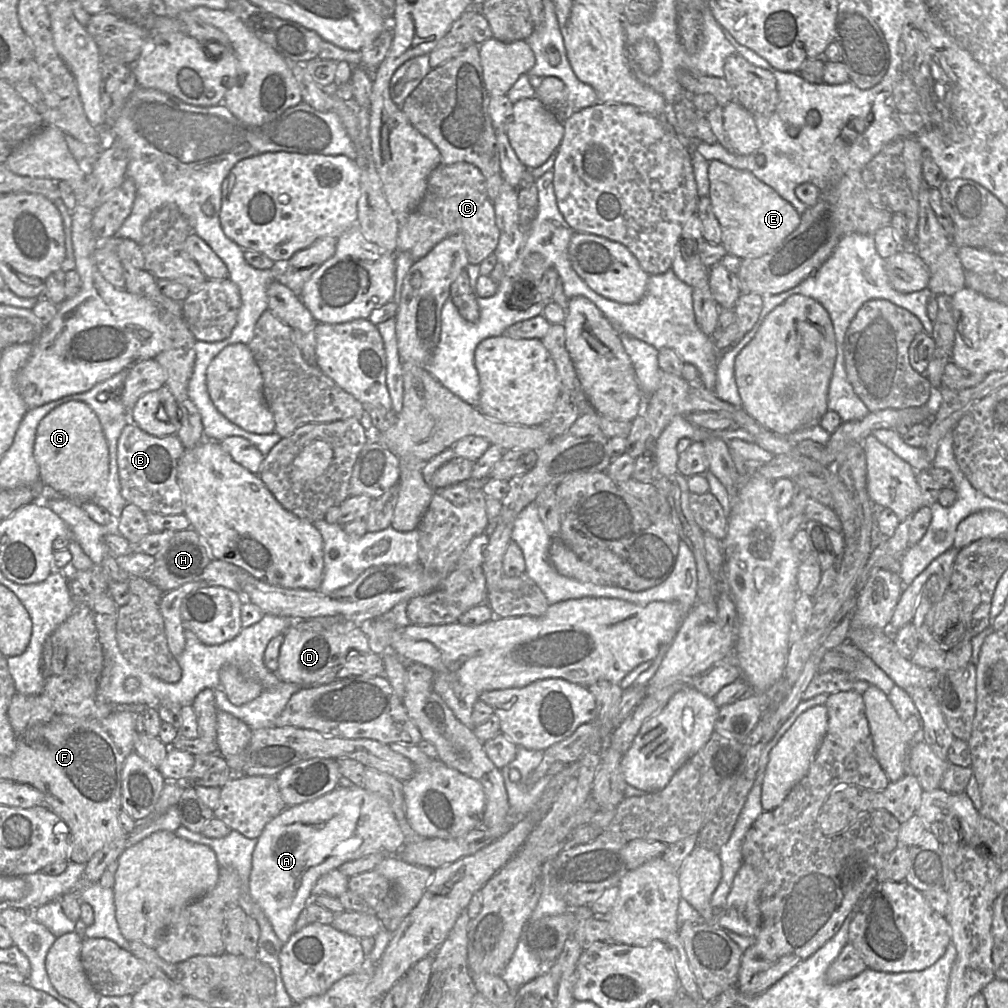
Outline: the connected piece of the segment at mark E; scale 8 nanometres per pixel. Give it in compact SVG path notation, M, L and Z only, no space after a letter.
M714 159L708 163L708 177L709 198L721 227L721 244L727 253L740 259L761 257L799 226L801 215L796 209L750 171Z

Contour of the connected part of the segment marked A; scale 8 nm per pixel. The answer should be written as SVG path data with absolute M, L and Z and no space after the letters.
M356 785L337 786L317 799L286 807L267 823L257 839L252 855L252 870L249 878L250 895L263 910L275 934L284 944L293 934L294 924L299 914L312 900L312 888L322 875L337 869L346 862L369 854L397 855L403 846L404 835L385 798Z

